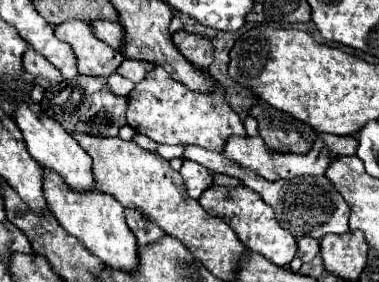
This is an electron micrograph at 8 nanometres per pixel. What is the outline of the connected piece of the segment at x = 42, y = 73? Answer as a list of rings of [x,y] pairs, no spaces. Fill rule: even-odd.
[[[32,47],[28,49],[28,53],[24,55],[24,69],[36,77],[44,77],[48,79],[50,83],[60,83],[62,81],[62,73],[52,65],[48,63],[46,57],[42,57],[40,53],[36,53]]]

